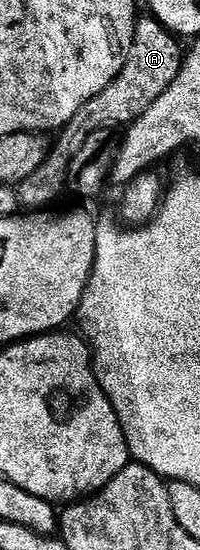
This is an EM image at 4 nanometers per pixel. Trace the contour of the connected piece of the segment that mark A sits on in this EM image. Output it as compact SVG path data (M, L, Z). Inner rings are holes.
M153 18L139 19L134 26L132 50L124 62L124 70L120 70L120 74L116 74L116 78L112 78L112 82L108 82L108 86L104 86L104 90L100 90L96 98L76 110L76 118L72 118L72 122L65 124L57 133L58 141L53 141L44 166L40 166L40 170L36 170L32 178L17 185L18 203L23 209L49 209L53 205L50 203L63 194L69 164L84 146L88 136L94 131L125 129L136 122L136 118L140 118L140 114L144 114L144 110L148 110L148 106L152 106L152 102L156 102L156 98L160 98L160 94L164 94L168 86L172 86L172 82L180 74L184 59L184 48L178 44L181 44L179 37L166 29L160 21Z

